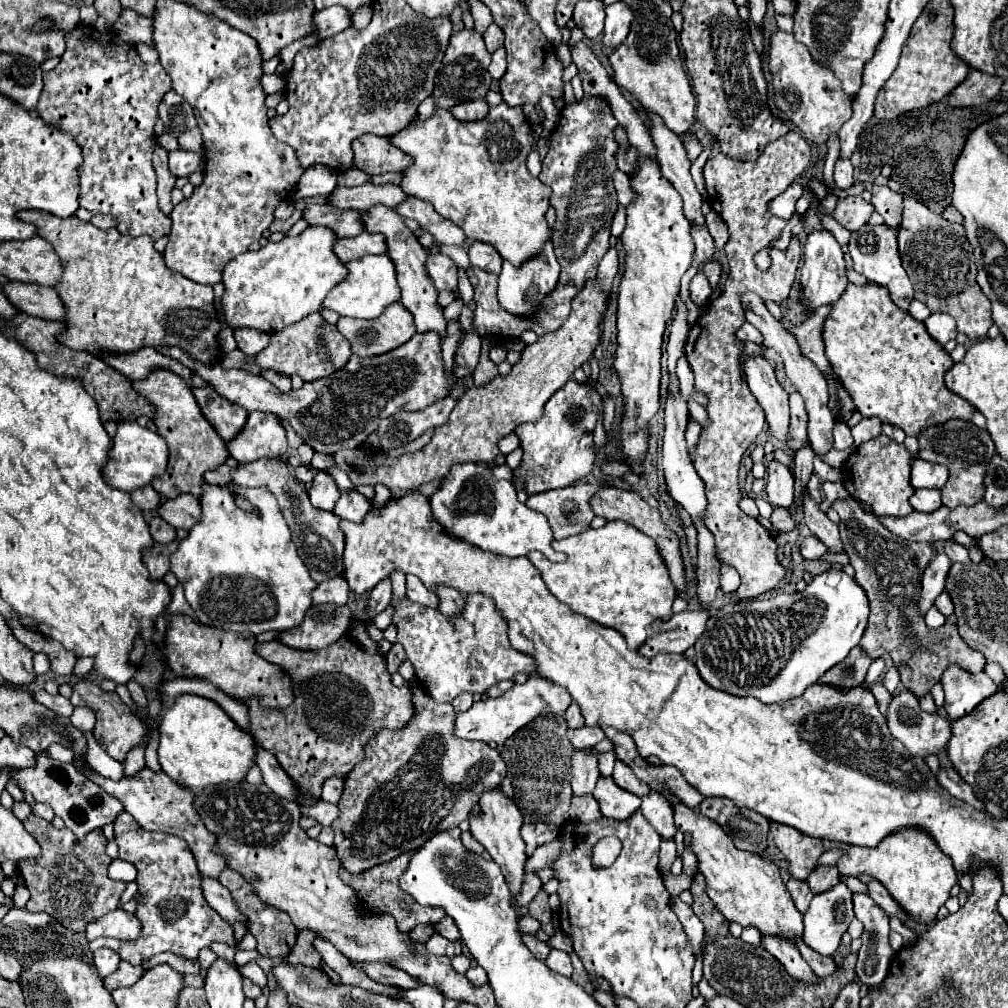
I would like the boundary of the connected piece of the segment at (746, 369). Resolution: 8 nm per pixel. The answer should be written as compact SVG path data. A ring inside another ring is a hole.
M743 357L743 377L759 401L759 405L765 411L767 423L773 431L773 435L783 443L785 451L793 457L793 453L787 449L787 431L789 431L789 403L787 393L777 383L773 367L763 357Z

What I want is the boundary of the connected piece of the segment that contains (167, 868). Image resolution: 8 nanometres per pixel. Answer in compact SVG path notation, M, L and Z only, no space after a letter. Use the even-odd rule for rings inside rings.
M123 811L115 821L115 841L119 847L119 859L137 867L135 883L139 885L141 899L135 915L141 921L141 933L133 941L115 941L107 937L95 939L89 943L91 951L109 947L131 965L141 965L145 959L161 951L169 951L185 959L197 959L199 951L209 947L213 941L227 943L229 947L237 943L231 925L217 917L209 905L205 905L205 899L201 897L201 877L195 857L181 837L159 831L145 831L133 821L133 817L129 817L129 813Z

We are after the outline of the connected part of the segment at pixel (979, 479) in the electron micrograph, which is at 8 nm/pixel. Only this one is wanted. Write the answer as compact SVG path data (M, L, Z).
M951 419L947 423L939 423L927 427L919 433L919 459L941 463L949 469L949 481L941 489L941 501L947 507L957 505L973 505L983 499L983 477L985 477L985 463L995 453L995 445L985 429L979 429L971 421L965 419Z

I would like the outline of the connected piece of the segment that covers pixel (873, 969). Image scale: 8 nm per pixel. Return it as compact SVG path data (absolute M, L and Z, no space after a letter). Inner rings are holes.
M853 893L853 911L865 925L855 973L861 983L873 987L887 977L889 961L893 959L893 949L889 945L889 917L867 893Z

